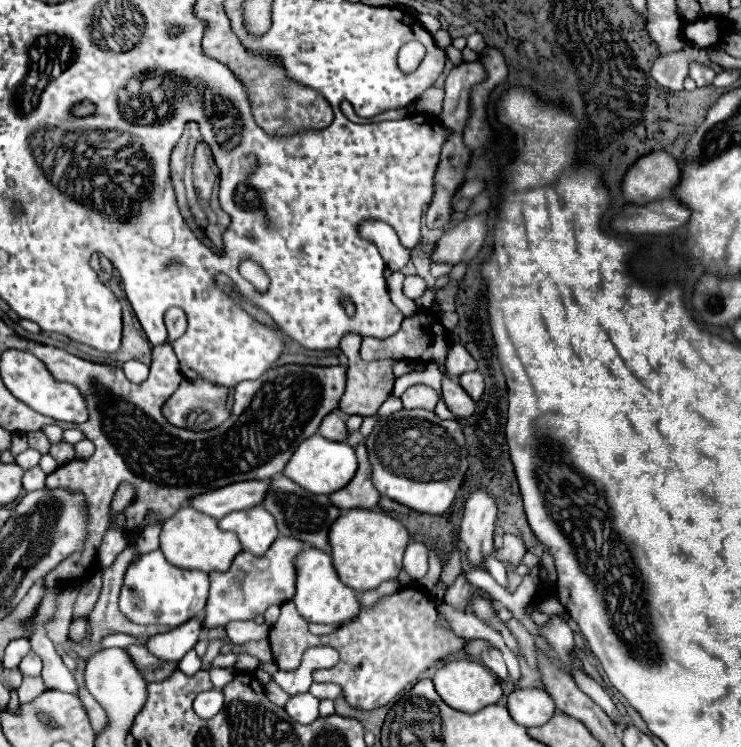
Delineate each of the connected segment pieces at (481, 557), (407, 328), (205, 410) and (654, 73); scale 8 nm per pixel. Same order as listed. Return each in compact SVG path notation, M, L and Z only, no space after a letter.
M477 488L467 496L465 514L461 520L459 540L463 544L467 560L485 570L485 556L493 552L497 504L485 488Z
M419 310L415 316L405 318L399 332L385 338L385 340L377 340L377 338L365 338L361 344L361 358L363 360L381 360L381 358L395 358L395 360L423 360L423 362L431 362L437 360L441 364L441 370L445 372L445 356L449 350L449 340L447 340L447 332L441 326L441 322L437 320L435 314L427 312L427 310Z
M183 380L181 386L175 390L175 394L165 402L163 414L173 426L179 428L189 426L189 430L211 430L229 418L227 396L229 396L229 388L221 384L213 384L209 380Z
M687 42L683 50L657 58L657 62L650 70L650 75L658 84L669 88L669 90L683 90L683 80L687 76L691 60L697 60L701 64L709 64L717 74L721 74L721 66L713 64L707 58L707 50L703 50L699 46L691 46Z

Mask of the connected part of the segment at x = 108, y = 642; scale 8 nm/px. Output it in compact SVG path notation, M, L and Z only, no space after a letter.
M123 633L109 635L101 641L103 649L111 647L121 647L126 648L132 644L144 645L144 639L138 639Z

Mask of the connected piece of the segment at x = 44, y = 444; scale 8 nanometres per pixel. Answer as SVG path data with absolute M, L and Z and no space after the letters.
M42 431L28 433L28 443L30 447L35 448L42 454L48 453L51 447L48 438Z

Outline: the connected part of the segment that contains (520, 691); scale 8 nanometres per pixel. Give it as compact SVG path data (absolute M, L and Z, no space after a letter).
M517 688L509 694L507 710L525 728L543 726L555 714L553 698L541 688Z

